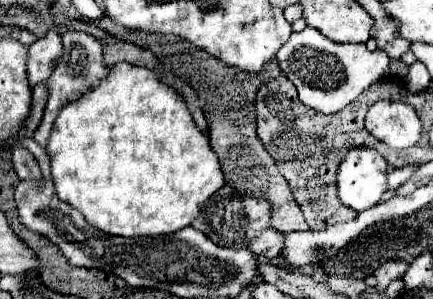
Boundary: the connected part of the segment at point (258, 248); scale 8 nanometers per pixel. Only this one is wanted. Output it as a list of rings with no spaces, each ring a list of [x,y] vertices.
[[[268,228],[268,230],[262,230],[260,236],[252,238],[252,240],[246,244],[246,248],[248,248],[252,254],[256,254],[256,256],[262,256],[262,258],[272,260],[272,258],[280,256],[282,240],[284,240],[284,234],[280,234],[280,232],[272,230],[272,228]]]

